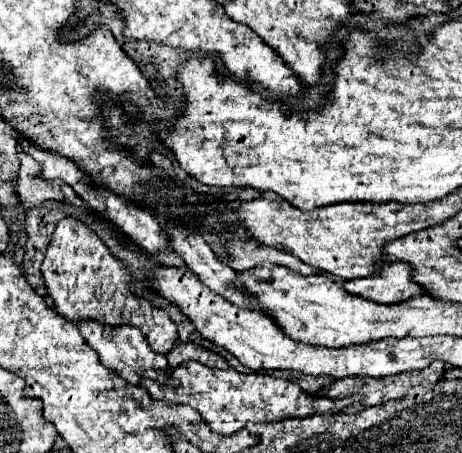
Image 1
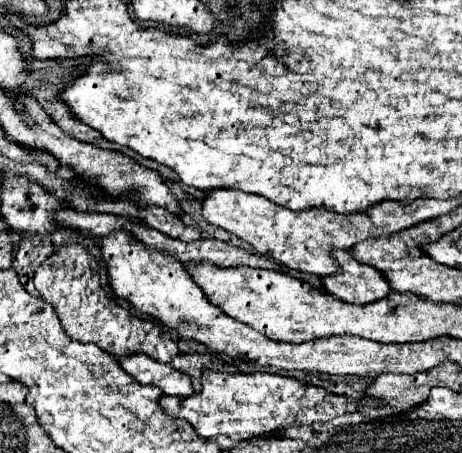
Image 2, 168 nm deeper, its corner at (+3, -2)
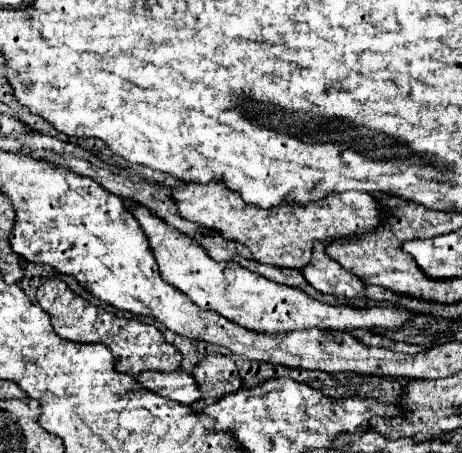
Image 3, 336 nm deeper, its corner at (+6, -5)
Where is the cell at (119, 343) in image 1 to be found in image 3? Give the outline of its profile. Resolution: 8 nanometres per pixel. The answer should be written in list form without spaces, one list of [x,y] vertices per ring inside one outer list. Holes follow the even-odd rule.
[[[139,372],[137,382],[143,388],[149,388],[169,400],[175,400],[179,404],[193,404],[195,400],[201,398],[201,392],[197,388],[197,382],[193,380],[191,374],[187,372],[169,372],[169,374],[161,374],[161,372]]]

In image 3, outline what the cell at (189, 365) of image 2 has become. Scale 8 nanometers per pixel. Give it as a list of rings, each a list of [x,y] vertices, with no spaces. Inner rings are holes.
[[[209,354],[205,356],[195,368],[193,378],[199,384],[201,400],[193,402],[193,412],[203,412],[207,404],[213,404],[217,396],[223,396],[223,392],[235,392],[241,386],[241,376],[237,372],[235,362],[229,356],[223,354]]]

